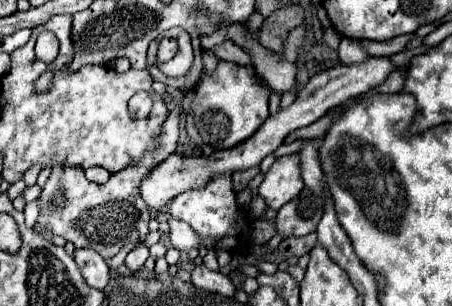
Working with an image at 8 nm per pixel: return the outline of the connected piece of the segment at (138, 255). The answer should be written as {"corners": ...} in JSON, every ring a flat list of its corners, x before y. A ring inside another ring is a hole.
{"corners":[[138,244,134,250,130,250,130,252,128,252,128,256,126,256,126,266,128,266,130,270,138,272,138,270,144,266,144,262,146,262,146,258,148,258,148,256,150,256,148,246]]}

